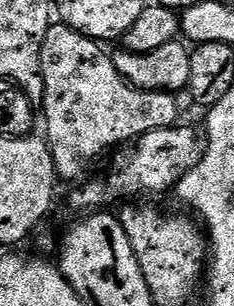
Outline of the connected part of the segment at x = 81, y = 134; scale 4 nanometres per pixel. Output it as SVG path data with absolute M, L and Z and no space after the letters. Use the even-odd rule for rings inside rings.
M60 22L54 23L43 38L41 73L45 96L40 107L45 108L44 135L49 141L49 149L53 152L53 165L62 181L80 181L80 176L88 170L89 163L99 159L104 152L109 152L128 140L136 142L151 130L172 128L178 123L178 97L174 93L145 92L141 88L134 88L121 77L119 70L115 70L112 55L101 48L104 47L98 41L87 38Z

